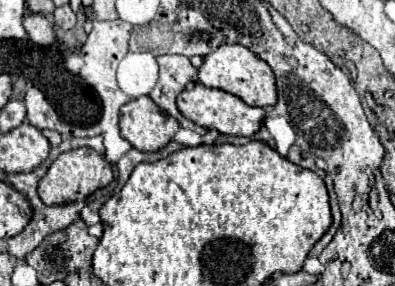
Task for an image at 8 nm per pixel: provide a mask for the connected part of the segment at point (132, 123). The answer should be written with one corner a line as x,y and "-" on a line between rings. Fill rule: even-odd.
150,96
130,100
120,110
122,136
142,152
162,150
174,138
178,128
178,120
160,112

